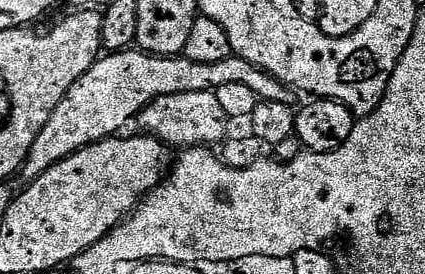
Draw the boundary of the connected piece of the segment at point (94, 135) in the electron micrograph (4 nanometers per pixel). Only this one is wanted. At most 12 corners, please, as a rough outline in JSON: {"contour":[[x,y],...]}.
{"contour":[[108,52],[61,99],[21,170],[28,182],[124,132],[155,97],[285,86],[243,57]]}

